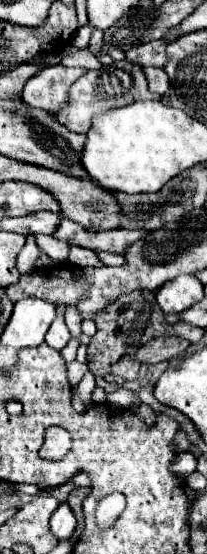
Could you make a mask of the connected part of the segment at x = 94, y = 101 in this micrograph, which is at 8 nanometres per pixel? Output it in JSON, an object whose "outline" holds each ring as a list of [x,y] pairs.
{"outline":[[[114,61],[112,65],[88,71],[82,79],[78,79],[70,89],[70,111],[66,111],[66,115],[54,115],[54,117],[62,121],[62,125],[66,125],[70,131],[86,133],[90,129],[90,117],[94,117],[98,111],[106,111],[110,107],[122,107],[142,99],[162,99],[162,97],[148,89],[148,81],[142,73],[142,67],[128,61]]]}

